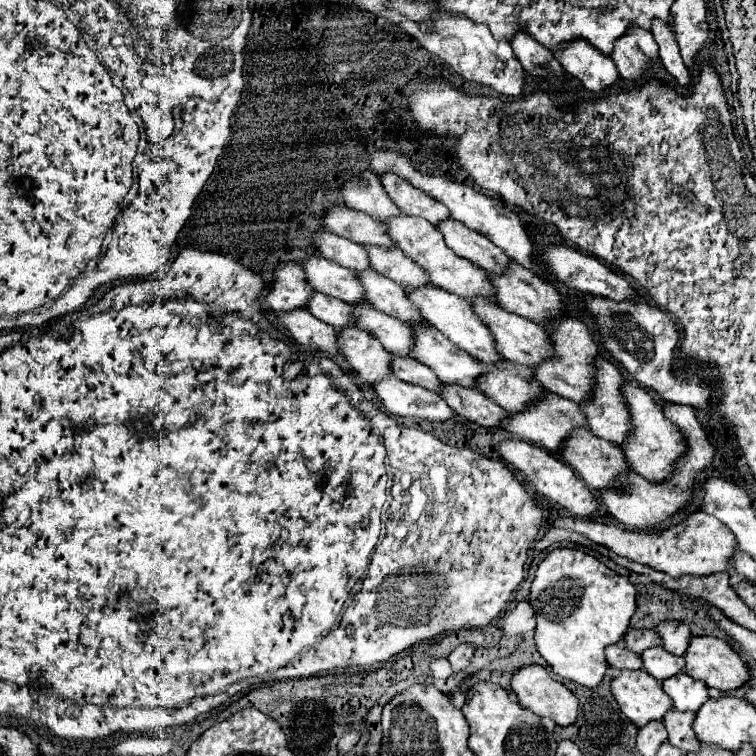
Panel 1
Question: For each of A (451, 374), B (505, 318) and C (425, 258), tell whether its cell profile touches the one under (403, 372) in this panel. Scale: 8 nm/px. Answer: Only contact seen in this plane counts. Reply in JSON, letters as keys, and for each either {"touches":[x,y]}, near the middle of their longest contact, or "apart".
{"A":{"touches":[432,369]},"B":"apart","C":"apart"}

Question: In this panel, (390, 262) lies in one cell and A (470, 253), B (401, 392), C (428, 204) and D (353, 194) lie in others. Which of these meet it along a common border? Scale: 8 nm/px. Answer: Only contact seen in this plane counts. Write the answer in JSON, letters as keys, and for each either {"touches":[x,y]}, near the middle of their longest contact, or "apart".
{"A":"apart","B":"apart","C":"apart","D":"apart"}

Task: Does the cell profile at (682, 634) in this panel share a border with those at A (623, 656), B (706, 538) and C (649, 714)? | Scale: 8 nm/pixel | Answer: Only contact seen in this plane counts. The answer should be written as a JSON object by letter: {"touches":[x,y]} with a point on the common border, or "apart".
{"A":"apart","B":"apart","C":"apart"}

